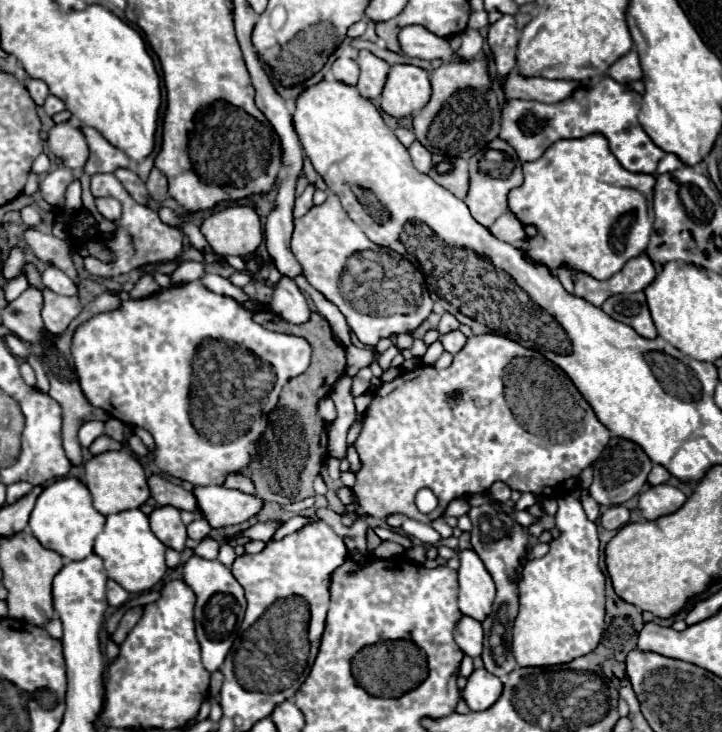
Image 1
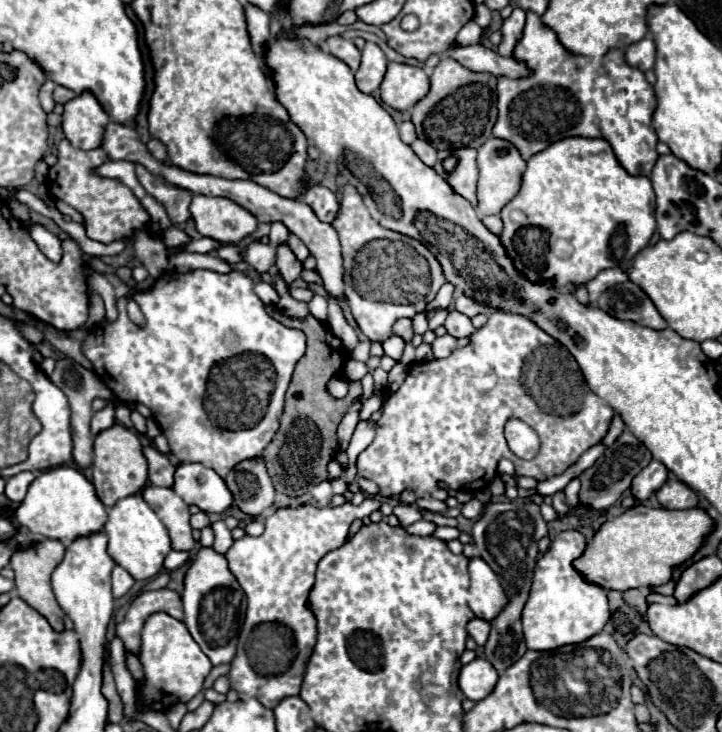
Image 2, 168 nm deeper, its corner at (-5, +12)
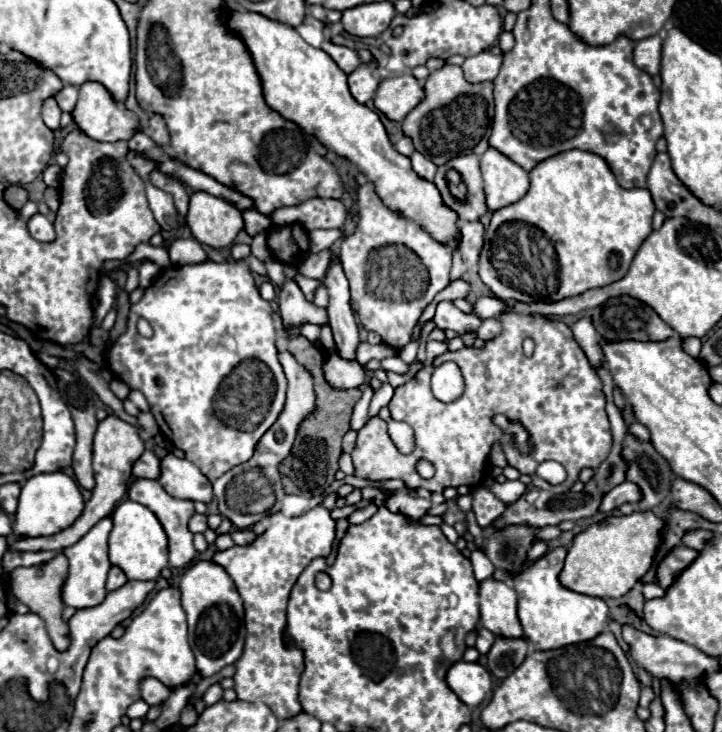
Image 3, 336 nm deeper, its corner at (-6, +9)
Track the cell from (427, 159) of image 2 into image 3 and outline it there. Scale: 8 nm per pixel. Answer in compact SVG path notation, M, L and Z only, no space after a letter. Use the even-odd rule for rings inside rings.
M414 151L412 157L410 157L410 161L412 161L414 171L416 171L420 177L424 177L424 179L428 179L428 181L434 179L434 173L436 173L438 167L436 167L428 157L424 157L424 155L420 155L418 151Z

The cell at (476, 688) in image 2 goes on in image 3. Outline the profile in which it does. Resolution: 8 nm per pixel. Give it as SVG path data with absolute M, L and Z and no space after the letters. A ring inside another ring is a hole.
M458 661L448 669L446 683L470 707L476 707L492 691L492 677L480 663Z

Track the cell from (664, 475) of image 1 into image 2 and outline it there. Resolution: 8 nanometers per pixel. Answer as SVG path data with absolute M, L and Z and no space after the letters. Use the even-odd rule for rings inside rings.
M653 460L649 466L645 466L633 478L633 482L631 482L631 494L633 494L633 498L637 498L641 502L647 500L653 492L657 492L663 486L663 482L667 480L667 476L669 476L667 468L661 462Z

